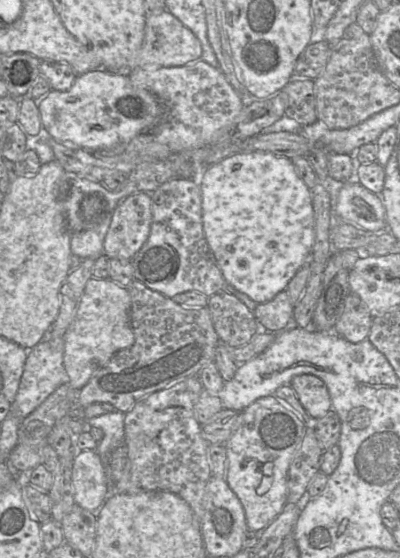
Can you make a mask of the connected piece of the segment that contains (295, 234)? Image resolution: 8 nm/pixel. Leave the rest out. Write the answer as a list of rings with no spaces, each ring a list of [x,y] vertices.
[[[240,151],[207,166],[199,188],[204,236],[225,282],[255,303],[270,301],[286,289],[314,243],[311,192],[298,177],[292,160],[268,151]]]

